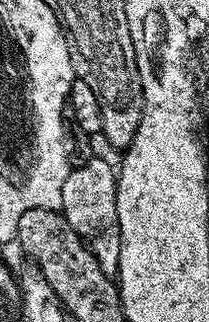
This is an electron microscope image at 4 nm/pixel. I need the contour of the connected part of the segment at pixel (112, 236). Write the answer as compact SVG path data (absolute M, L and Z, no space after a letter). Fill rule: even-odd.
M94 157L80 168L72 167L61 192L61 213L67 224L90 247L103 270L111 273L118 268L121 237L117 221L117 178L116 168L105 160Z

